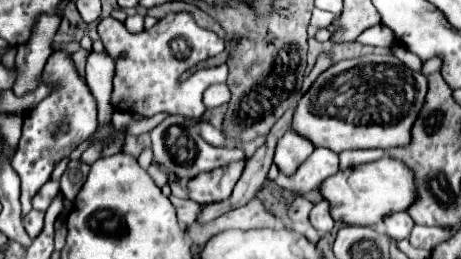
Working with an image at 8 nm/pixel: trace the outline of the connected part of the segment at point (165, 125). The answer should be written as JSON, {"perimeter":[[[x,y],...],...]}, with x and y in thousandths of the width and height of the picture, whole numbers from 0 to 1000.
{"perimeter":[[[369,440],[360,448],[334,502],[325,502],[325,548],[330,548],[330,579],[334,579],[334,618],[356,641],[360,656],[377,664],[390,695],[416,695],[438,664],[464,656],[486,641],[490,625],[508,625],[508,618],[525,618],[529,587],[521,571],[469,571],[456,564],[425,502],[421,471],[403,448],[386,448],[386,440]]]}

